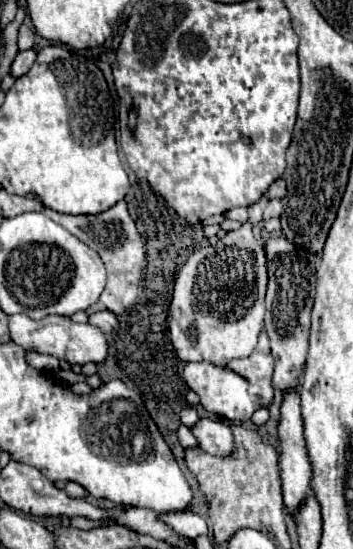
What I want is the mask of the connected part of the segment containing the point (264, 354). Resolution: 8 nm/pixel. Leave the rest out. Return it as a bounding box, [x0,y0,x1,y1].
[227,331,273,407]

